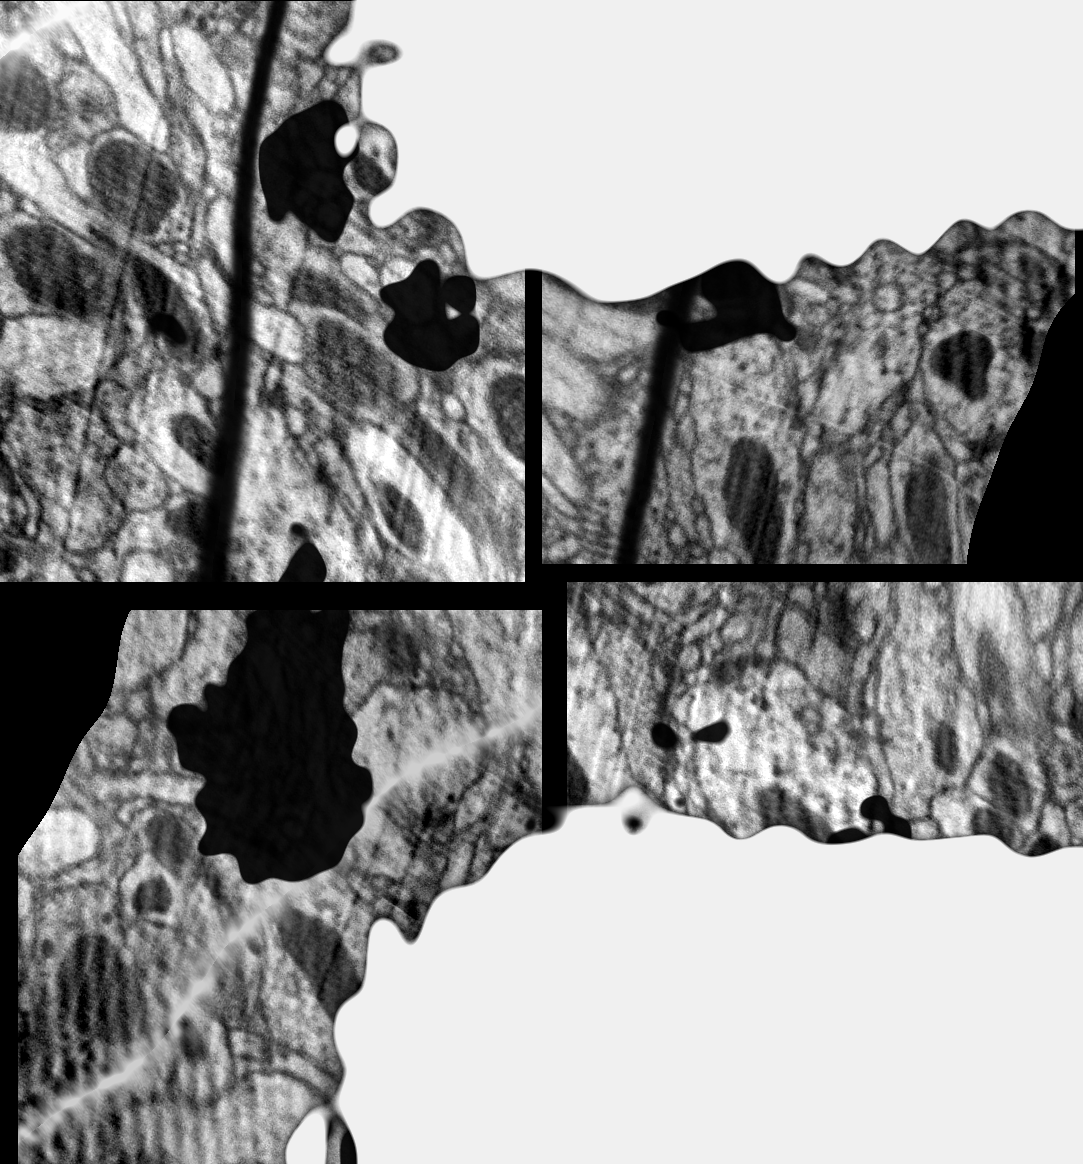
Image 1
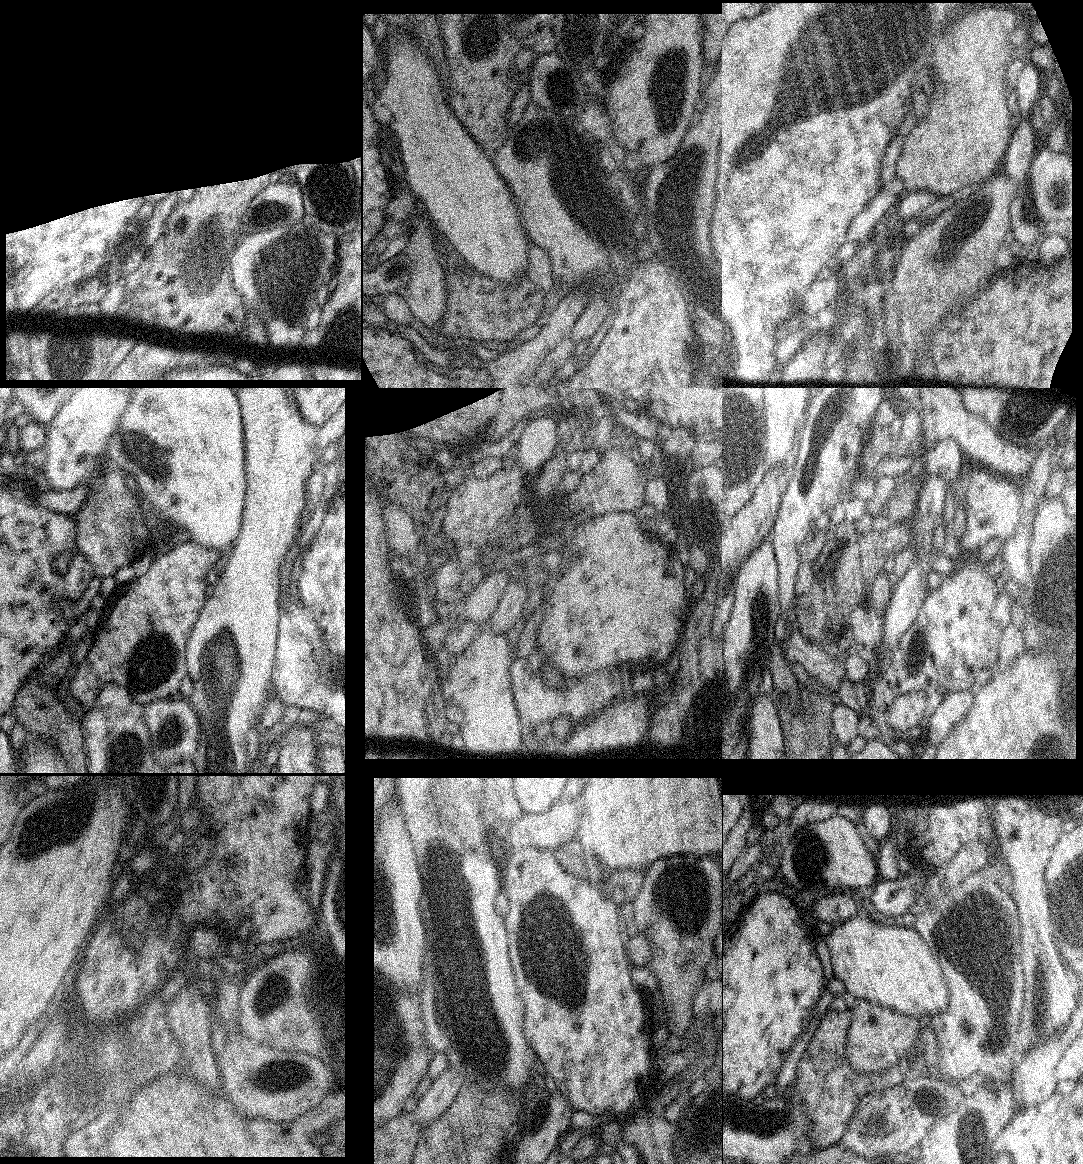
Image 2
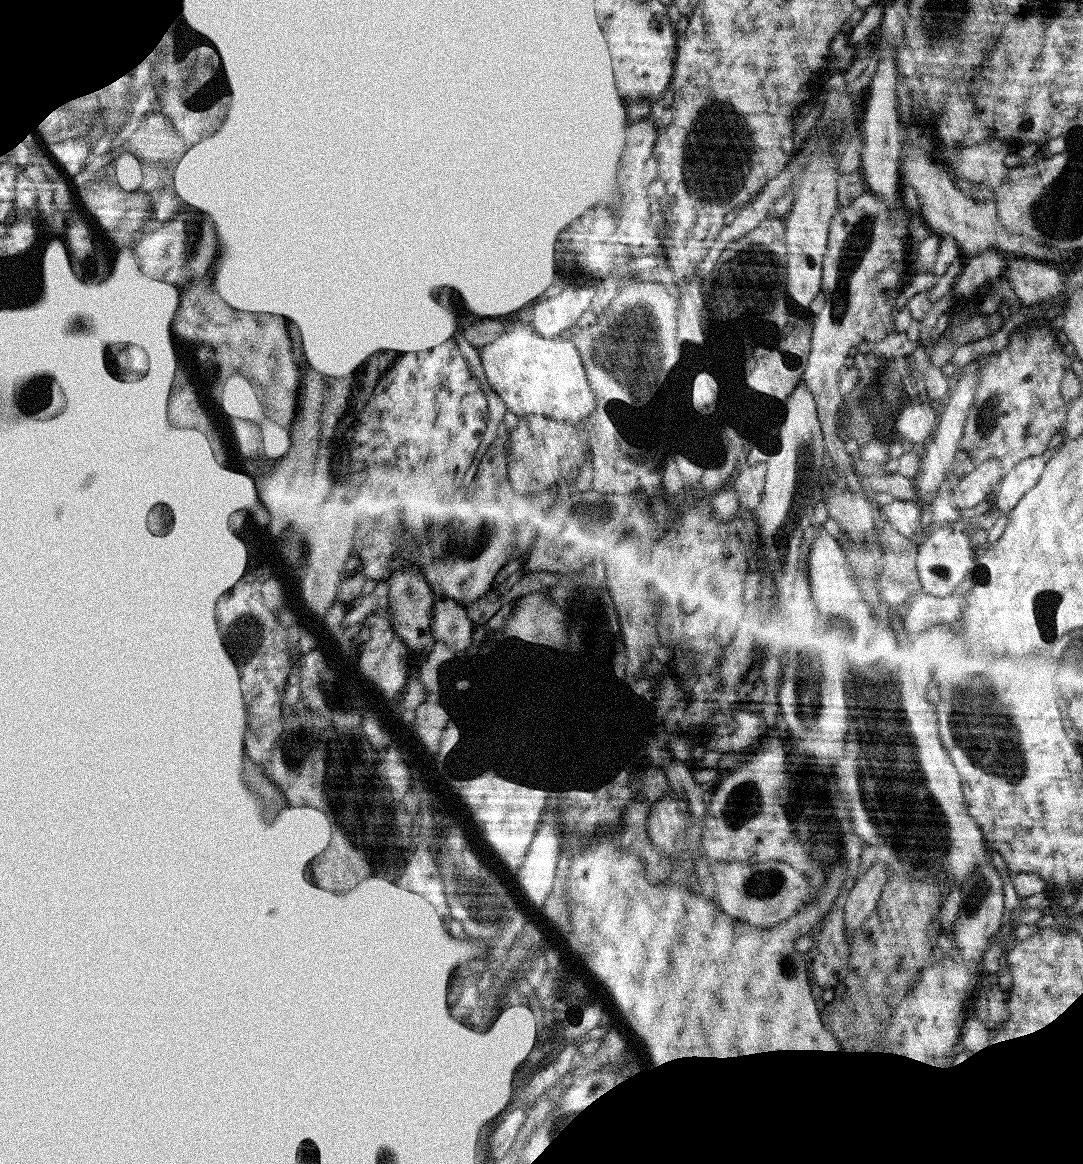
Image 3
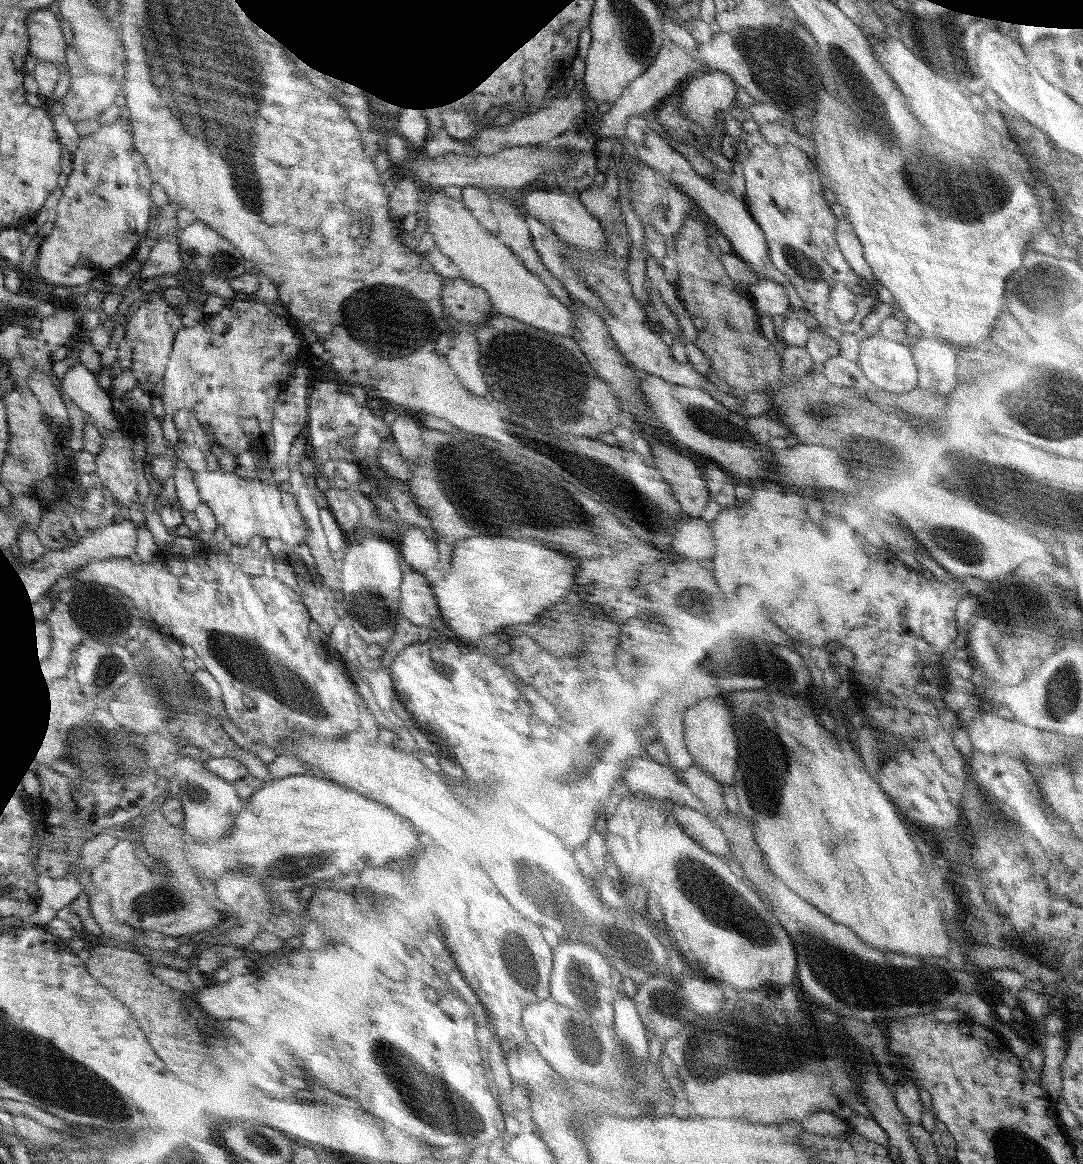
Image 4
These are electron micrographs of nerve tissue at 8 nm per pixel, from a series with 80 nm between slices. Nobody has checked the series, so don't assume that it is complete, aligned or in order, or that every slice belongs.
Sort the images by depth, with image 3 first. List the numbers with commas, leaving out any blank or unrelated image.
3, 2, 4, 1

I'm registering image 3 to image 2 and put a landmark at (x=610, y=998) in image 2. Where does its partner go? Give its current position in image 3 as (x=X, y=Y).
(x=1051, y=763)

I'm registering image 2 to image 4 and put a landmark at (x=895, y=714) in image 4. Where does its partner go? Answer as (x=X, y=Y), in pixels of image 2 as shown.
(x=163, y=924)

